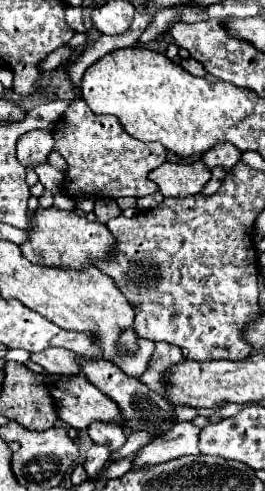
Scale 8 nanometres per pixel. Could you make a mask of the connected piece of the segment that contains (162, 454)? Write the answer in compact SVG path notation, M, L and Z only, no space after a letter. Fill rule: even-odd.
M180 421L174 429L166 435L160 435L146 443L132 461L134 469L152 467L166 463L170 459L178 459L184 455L200 455L198 451L198 433L200 429L194 427L190 421Z

